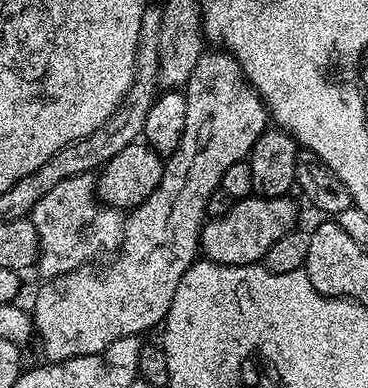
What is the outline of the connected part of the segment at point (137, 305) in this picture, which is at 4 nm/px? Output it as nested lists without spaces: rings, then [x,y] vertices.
[[[210,48],[203,52],[196,64],[196,68],[192,72],[192,76],[186,81],[184,93],[186,95],[186,103],[188,104],[188,117],[184,119],[184,136],[180,140],[180,148],[176,148],[176,152],[165,159],[162,175],[160,176],[160,188],[156,188],[156,192],[152,192],[152,196],[148,196],[148,200],[144,200],[144,204],[135,206],[133,210],[125,215],[122,244],[106,263],[111,262],[103,270],[93,270],[95,267],[89,264],[79,267],[78,270],[70,271],[62,277],[54,277],[42,282],[43,286],[39,288],[38,295],[34,298],[32,330],[36,338],[38,334],[39,340],[42,341],[42,354],[46,362],[63,362],[76,356],[102,354],[104,348],[108,348],[108,344],[112,344],[124,336],[132,336],[133,334],[142,336],[145,335],[145,330],[152,329],[154,325],[157,327],[159,324],[165,323],[166,313],[172,304],[172,296],[176,296],[176,288],[180,284],[184,272],[199,257],[200,235],[202,227],[207,221],[208,196],[212,196],[212,192],[221,187],[224,172],[228,168],[232,168],[232,164],[243,161],[249,155],[250,149],[256,144],[256,140],[261,136],[262,131],[267,129],[268,111],[266,103],[254,91],[253,86],[246,81],[246,76],[243,74],[237,60],[231,54],[227,54],[221,49]]]

